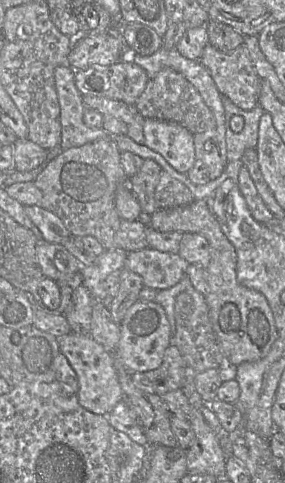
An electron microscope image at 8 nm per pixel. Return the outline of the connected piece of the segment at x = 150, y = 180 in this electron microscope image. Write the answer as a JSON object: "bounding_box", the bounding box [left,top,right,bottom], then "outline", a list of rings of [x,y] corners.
{"bounding_box":[128,159,161,215],"outline":[[[145,159],[140,170],[128,180],[130,189],[135,195],[142,212],[148,215],[153,215],[158,210],[154,193],[161,170],[155,161]]]}

